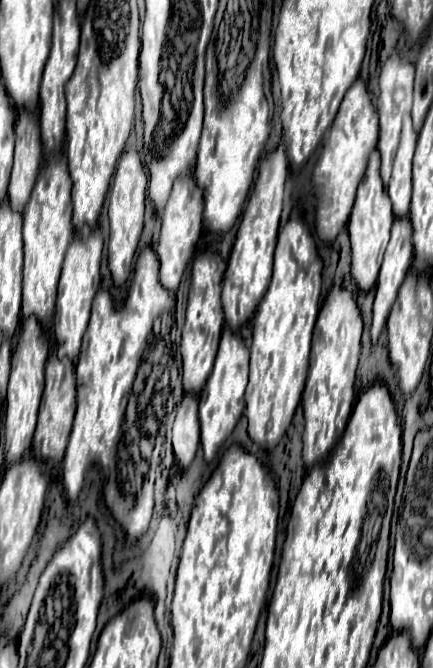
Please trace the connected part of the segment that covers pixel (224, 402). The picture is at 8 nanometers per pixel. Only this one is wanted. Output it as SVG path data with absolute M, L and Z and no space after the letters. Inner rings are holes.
M225 328L223 336L221 336L221 344L219 344L219 352L217 352L213 372L211 372L207 384L201 392L201 398L199 398L201 446L203 446L207 462L215 460L219 448L223 446L223 442L229 438L235 424L243 416L243 408L245 408L243 396L245 396L247 382L249 382L249 350L247 350L247 346L245 346L245 342L239 334Z

